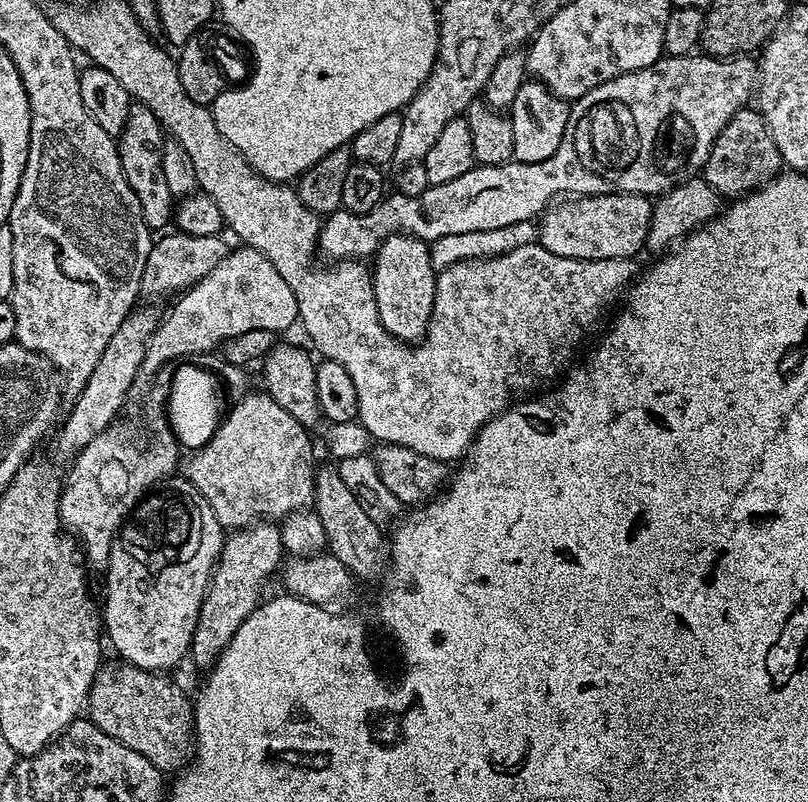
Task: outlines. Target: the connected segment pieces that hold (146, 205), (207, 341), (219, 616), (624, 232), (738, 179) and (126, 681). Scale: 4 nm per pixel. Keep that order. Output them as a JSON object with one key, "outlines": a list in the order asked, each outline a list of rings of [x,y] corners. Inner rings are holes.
{"outlines":[[[[133,103],[126,126],[118,137],[120,161],[126,182],[130,182],[130,190],[134,190],[142,206],[142,218],[152,230],[166,227],[174,216],[174,197],[170,194],[170,185],[166,183],[166,170],[162,170],[165,139],[166,133],[152,111],[144,104]]],[[[247,246],[237,249],[229,251],[206,278],[187,289],[168,316],[157,323],[143,358],[145,375],[152,376],[162,365],[177,358],[191,357],[188,356],[191,352],[219,349],[225,342],[255,328],[280,334],[283,328],[297,323],[298,302],[282,274],[258,250]]],[[[256,522],[229,535],[220,551],[212,573],[210,587],[200,607],[198,626],[192,635],[190,660],[203,670],[211,670],[217,658],[230,646],[230,638],[238,634],[238,626],[261,603],[260,583],[280,564],[285,555],[284,543],[280,540],[280,529],[272,522]]],[[[608,190],[605,193],[605,196],[584,196],[581,200],[568,200],[557,208],[549,207],[538,224],[539,244],[550,250],[550,254],[558,254],[562,258],[605,260],[619,256],[635,257],[637,255],[635,252],[645,247],[648,238],[653,201],[647,196],[640,196],[637,192]]],[[[741,108],[718,134],[702,169],[702,179],[724,198],[739,198],[776,179],[782,171],[782,150],[774,142],[759,111]]],[[[127,662],[105,663],[92,679],[92,689],[86,697],[86,716],[97,728],[102,729],[110,738],[138,750],[161,774],[175,773],[189,763],[194,752],[194,704],[176,684],[167,680],[167,675],[147,672]]]]}

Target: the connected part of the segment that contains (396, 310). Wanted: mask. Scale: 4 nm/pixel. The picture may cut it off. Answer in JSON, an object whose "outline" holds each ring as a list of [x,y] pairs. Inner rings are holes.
{"outline":[[[397,234],[380,243],[374,263],[370,268],[372,289],[382,326],[386,326],[388,333],[400,340],[419,341],[428,327],[438,275],[437,269],[432,267],[429,245],[418,236]]]}

